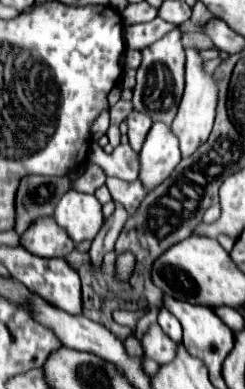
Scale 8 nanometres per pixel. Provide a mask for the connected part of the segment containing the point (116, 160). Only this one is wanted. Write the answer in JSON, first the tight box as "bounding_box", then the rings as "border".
{"bounding_box":[88,143,138,181],"border":[[[92,143],[88,159],[96,165],[100,165],[108,177],[120,177],[124,181],[136,181],[138,179],[138,153],[130,149],[130,145],[122,143],[118,145],[110,155],[102,151],[98,143]]]}

